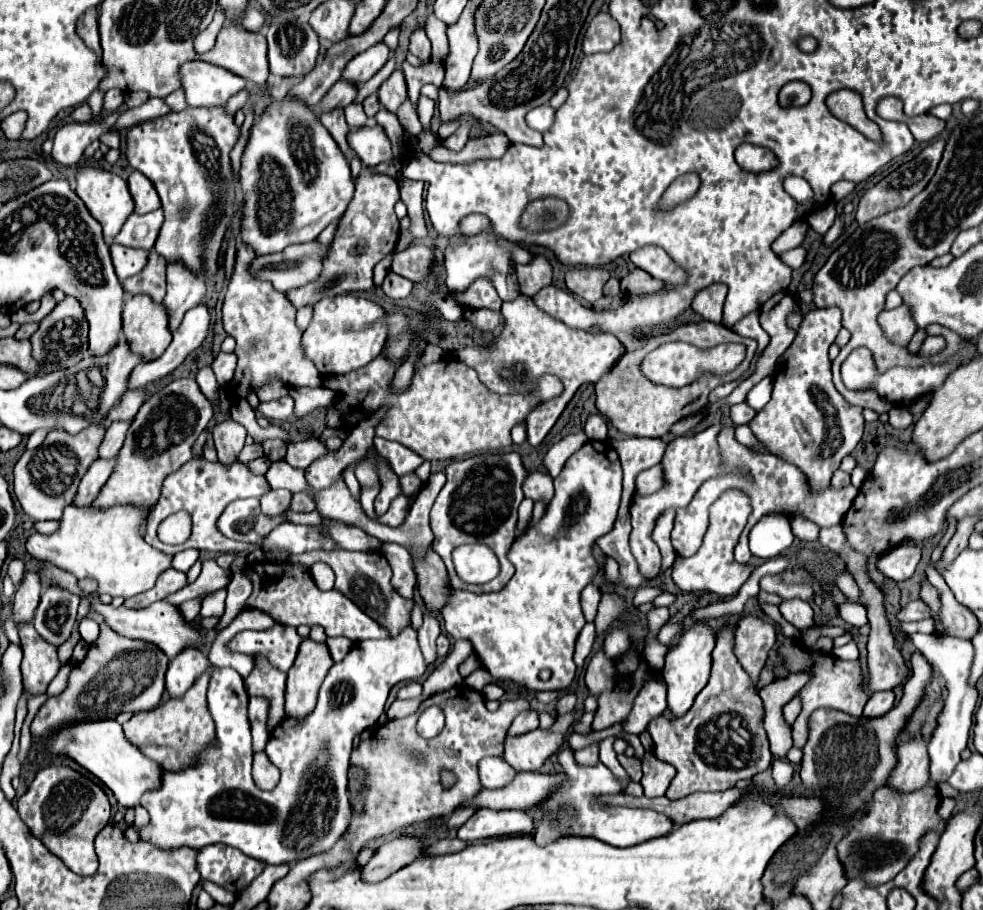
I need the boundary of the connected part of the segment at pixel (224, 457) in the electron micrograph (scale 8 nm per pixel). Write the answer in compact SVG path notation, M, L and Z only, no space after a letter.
M226 418L224 422L214 426L212 434L214 434L218 460L224 462L224 464L236 462L236 454L244 448L246 428L242 424L238 424L238 422L234 422L232 418Z

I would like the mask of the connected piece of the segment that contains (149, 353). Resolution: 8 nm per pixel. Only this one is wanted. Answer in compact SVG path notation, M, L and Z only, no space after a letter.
M144 294L126 298L122 310L122 332L130 342L132 352L144 360L154 360L164 354L172 334L168 330L168 310L164 304L152 302Z

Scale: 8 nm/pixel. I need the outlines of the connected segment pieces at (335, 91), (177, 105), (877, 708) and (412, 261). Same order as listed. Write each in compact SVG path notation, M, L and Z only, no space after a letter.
M338 80L322 98L322 102L314 106L314 112L316 116L320 116L322 112L328 112L332 108L346 108L350 102L356 100L356 94L358 94L358 86L348 86L348 82Z
M174 90L172 94L168 94L168 96L164 98L164 102L170 106L170 110L184 110L184 108L188 106L182 90Z
M894 692L872 694L866 708L864 708L864 716L868 716L868 718L884 716L888 710L892 710L892 706L894 706Z
M422 242L412 244L410 248L396 252L392 258L392 272L412 280L422 282L424 278L432 276L432 250Z

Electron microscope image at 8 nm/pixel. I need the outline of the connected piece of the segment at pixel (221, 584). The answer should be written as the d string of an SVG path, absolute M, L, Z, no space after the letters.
M206 558L206 560L202 560L202 572L196 578L196 582L192 582L186 588L166 596L166 602L172 602L172 606L180 606L184 600L198 598L204 592L226 588L230 584L230 578L232 578L230 570L224 572L212 558Z

